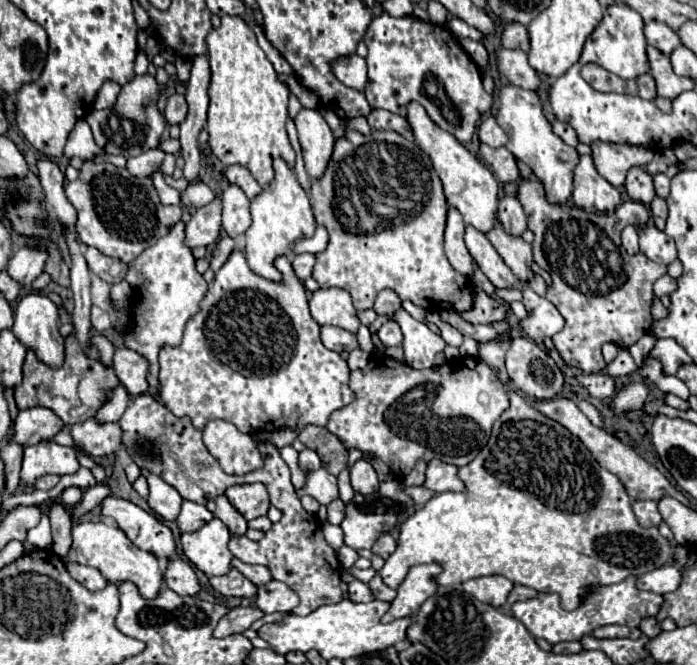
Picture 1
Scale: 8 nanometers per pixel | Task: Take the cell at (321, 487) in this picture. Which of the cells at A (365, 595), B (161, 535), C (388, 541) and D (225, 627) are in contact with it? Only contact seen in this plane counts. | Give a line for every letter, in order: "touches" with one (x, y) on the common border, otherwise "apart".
A: apart
B: apart
C: apart
D: apart

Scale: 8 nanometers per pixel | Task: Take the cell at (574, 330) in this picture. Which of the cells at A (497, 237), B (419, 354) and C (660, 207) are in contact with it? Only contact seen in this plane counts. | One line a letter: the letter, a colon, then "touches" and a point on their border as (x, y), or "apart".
A: touches (532, 252)
B: apart
C: touches (650, 213)

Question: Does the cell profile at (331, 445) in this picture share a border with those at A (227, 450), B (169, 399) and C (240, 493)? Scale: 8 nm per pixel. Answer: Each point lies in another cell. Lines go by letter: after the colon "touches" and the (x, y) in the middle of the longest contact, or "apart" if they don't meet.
A: apart
B: touches (311, 424)
C: apart

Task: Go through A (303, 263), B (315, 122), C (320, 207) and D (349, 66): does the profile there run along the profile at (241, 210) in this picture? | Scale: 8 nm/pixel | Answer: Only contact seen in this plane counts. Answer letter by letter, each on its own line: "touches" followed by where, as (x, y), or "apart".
A: apart
B: apart
C: apart
D: apart

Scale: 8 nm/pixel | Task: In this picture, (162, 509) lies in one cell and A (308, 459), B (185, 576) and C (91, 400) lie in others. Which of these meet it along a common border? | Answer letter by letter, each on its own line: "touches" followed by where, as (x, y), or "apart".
A: apart
B: apart
C: apart

